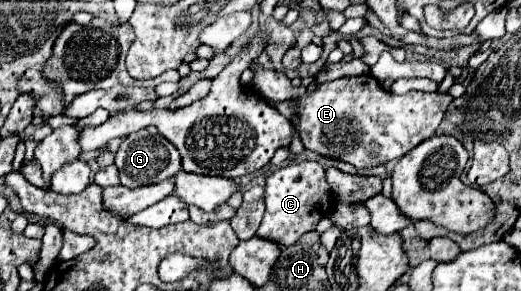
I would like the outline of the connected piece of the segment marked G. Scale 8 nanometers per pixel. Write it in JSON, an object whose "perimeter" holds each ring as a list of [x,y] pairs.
{"perimeter":[[[141,130],[123,138],[115,154],[115,166],[119,168],[119,178],[123,186],[139,188],[139,186],[157,184],[169,176],[175,176],[181,170],[181,156],[175,150],[175,146],[161,134],[149,134],[147,130]]]}

